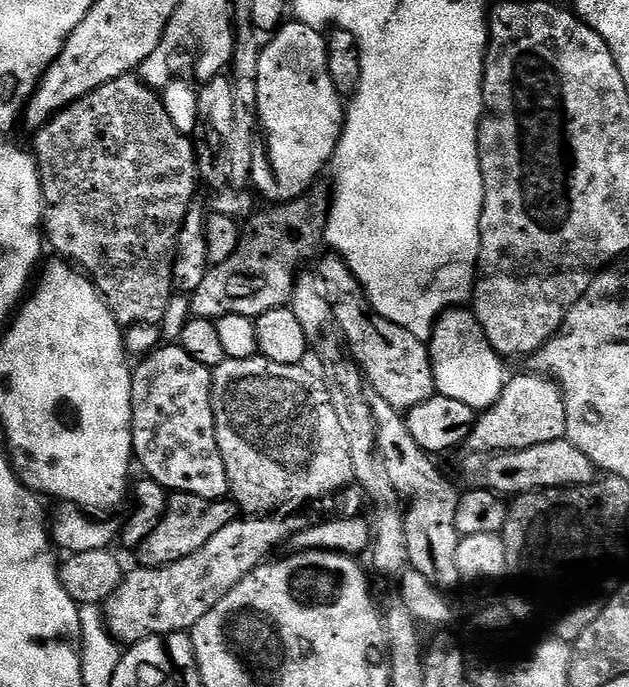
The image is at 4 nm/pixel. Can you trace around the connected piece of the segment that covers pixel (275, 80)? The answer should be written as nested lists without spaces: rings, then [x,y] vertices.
[[[288,23],[271,33],[272,41],[261,47],[258,58],[256,115],[263,139],[268,139],[268,164],[276,179],[268,188],[272,202],[297,200],[317,183],[316,175],[333,163],[346,115],[342,97],[330,82],[327,39],[308,24]]]

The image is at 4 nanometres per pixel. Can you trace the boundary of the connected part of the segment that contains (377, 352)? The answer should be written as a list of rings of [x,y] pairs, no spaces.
[[[324,254],[319,257],[319,264],[318,279],[332,303],[340,335],[355,367],[362,373],[367,387],[369,384],[373,388],[374,395],[382,398],[382,402],[390,402],[401,414],[437,395],[427,343],[414,338],[410,330],[402,330],[402,326],[390,322],[390,318],[382,318],[382,314],[372,308],[364,287],[342,257]]]

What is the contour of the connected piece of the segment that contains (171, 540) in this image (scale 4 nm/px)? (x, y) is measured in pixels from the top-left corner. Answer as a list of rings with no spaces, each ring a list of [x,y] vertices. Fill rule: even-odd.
[[[173,492],[168,497],[166,514],[162,522],[140,543],[135,549],[134,556],[137,556],[139,567],[158,568],[165,567],[170,563],[176,563],[194,554],[195,551],[206,546],[214,534],[220,530],[226,530],[230,522],[238,518],[238,509],[231,499],[211,500],[210,498],[198,498],[198,494],[186,494],[185,492]]]

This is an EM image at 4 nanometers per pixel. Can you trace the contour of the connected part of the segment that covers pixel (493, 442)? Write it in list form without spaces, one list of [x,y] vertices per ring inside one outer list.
[[[540,374],[527,375],[516,376],[513,380],[511,377],[505,383],[500,401],[477,415],[476,422],[472,425],[472,433],[466,441],[469,453],[517,452],[567,437],[566,406],[564,396],[560,393],[560,385]]]

